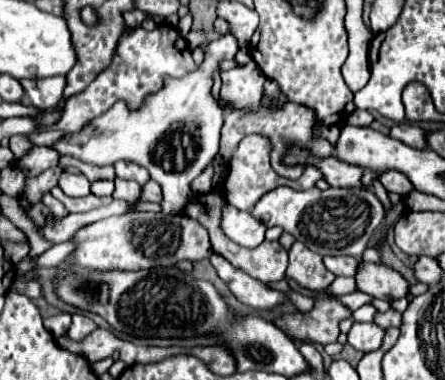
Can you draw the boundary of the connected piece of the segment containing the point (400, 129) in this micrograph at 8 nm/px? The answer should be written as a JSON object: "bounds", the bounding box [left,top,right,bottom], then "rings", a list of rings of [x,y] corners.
{"bounds":[390,123,426,147],"rings":[[[410,123],[394,125],[390,129],[390,137],[398,139],[398,141],[402,141],[406,145],[412,145],[412,147],[426,147],[426,143],[424,143],[424,131],[418,125],[410,125]]]}

